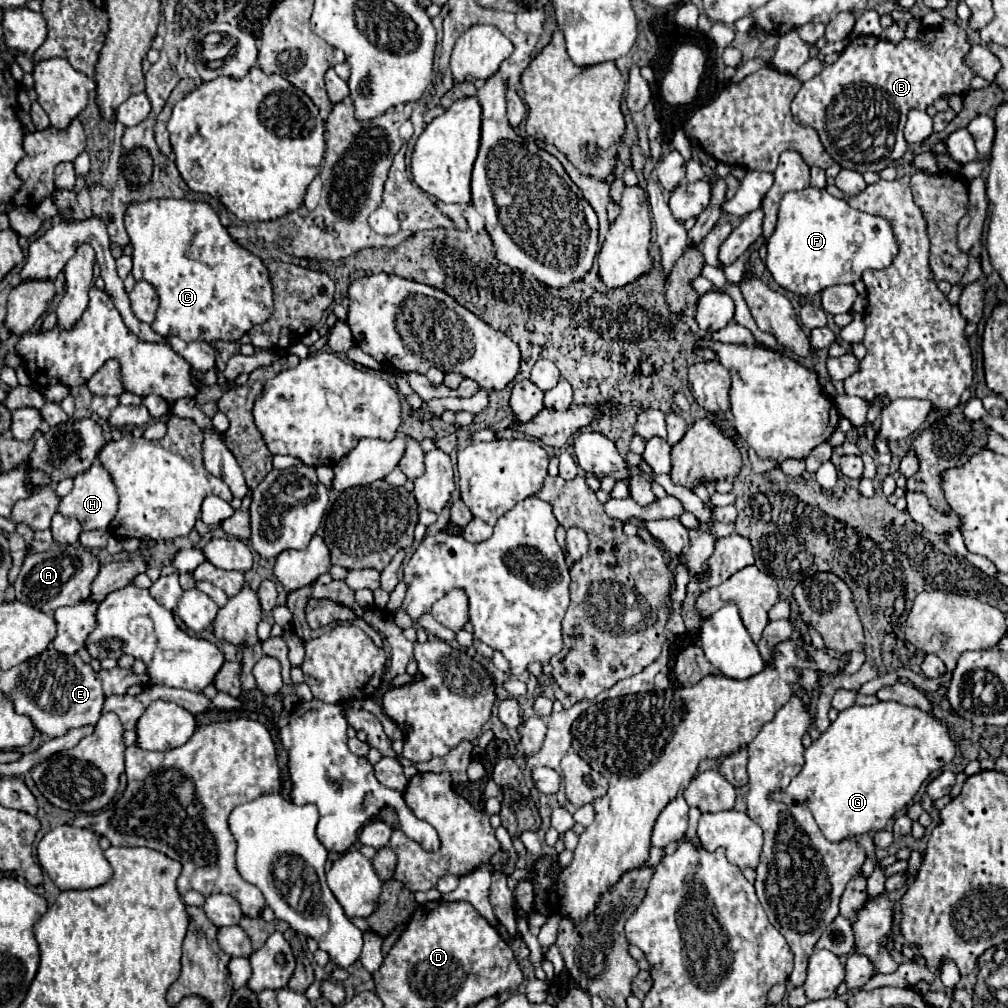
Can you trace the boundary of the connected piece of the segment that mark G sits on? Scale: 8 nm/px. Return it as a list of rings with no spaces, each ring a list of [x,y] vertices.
[[[878,702],[874,706],[852,706],[842,710],[830,728],[806,750],[806,764],[798,776],[786,788],[778,788],[770,794],[776,802],[798,804],[808,800],[808,808],[818,822],[822,834],[830,842],[840,842],[860,834],[874,834],[884,830],[888,820],[902,810],[918,792],[922,782],[934,772],[946,766],[956,754],[948,728],[940,724],[932,714],[898,702]]]

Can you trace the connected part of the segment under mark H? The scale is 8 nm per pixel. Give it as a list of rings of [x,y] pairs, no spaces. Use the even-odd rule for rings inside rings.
[[[94,462],[92,468],[84,474],[78,474],[74,478],[74,488],[72,492],[62,498],[58,512],[68,518],[76,518],[82,524],[82,530],[98,530],[98,528],[108,528],[112,518],[116,516],[118,510],[118,492],[116,486],[106,472],[106,468],[100,462]]]

